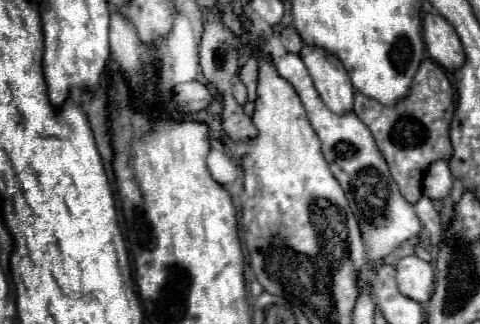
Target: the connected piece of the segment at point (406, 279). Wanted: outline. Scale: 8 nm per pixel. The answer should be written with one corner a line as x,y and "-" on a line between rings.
411,255
397,263
397,285
405,297
425,305
433,295
433,281
435,271
427,261

